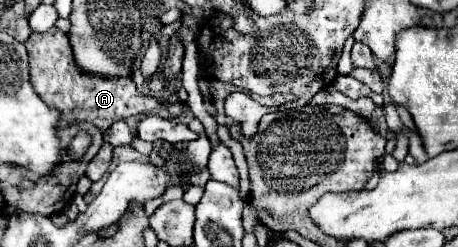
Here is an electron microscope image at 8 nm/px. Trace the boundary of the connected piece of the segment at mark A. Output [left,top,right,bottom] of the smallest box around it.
[25,27,159,133]

